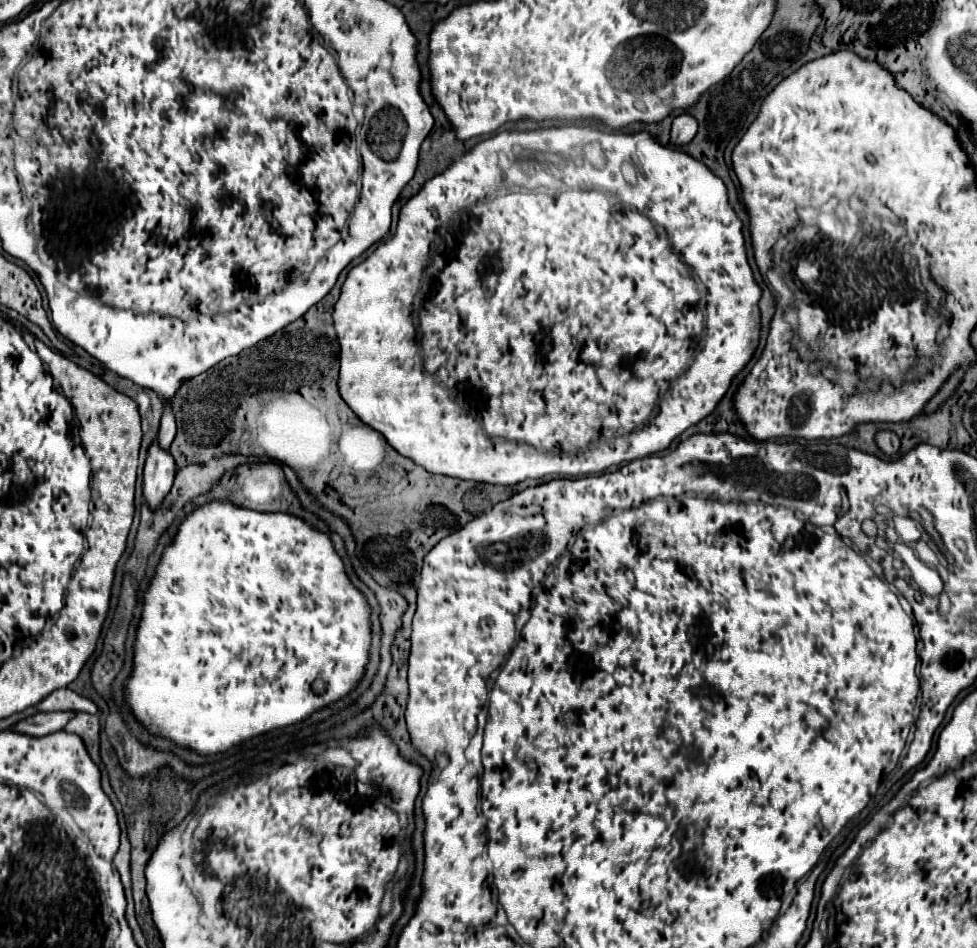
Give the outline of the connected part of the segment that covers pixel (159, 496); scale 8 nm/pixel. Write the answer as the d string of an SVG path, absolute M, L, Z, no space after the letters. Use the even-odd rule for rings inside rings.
M151 444L149 456L145 462L145 472L143 472L143 496L145 504L155 512L167 492L171 490L175 478L175 460L169 452L163 452L159 444Z

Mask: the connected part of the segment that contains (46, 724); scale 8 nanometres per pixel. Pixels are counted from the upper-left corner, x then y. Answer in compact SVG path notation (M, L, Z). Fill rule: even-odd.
M39 712L31 718L21 720L13 730L25 732L31 736L47 736L51 732L59 732L77 712Z

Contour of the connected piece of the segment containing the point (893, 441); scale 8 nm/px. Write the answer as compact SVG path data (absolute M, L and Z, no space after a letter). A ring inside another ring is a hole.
M881 430L881 432L877 434L877 446L879 446L887 456L893 456L893 454L899 452L901 442L899 442L897 434L893 434L893 432L883 432L883 430Z

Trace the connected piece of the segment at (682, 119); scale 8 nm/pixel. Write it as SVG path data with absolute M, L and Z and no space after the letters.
M681 114L673 120L673 128L671 128L671 146L685 146L695 138L697 132L697 122L693 116L689 114Z

